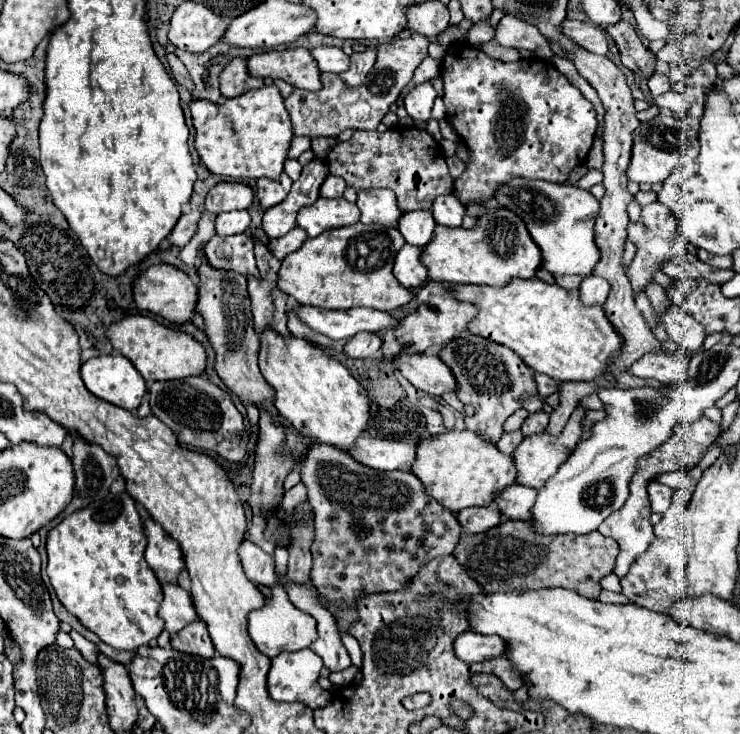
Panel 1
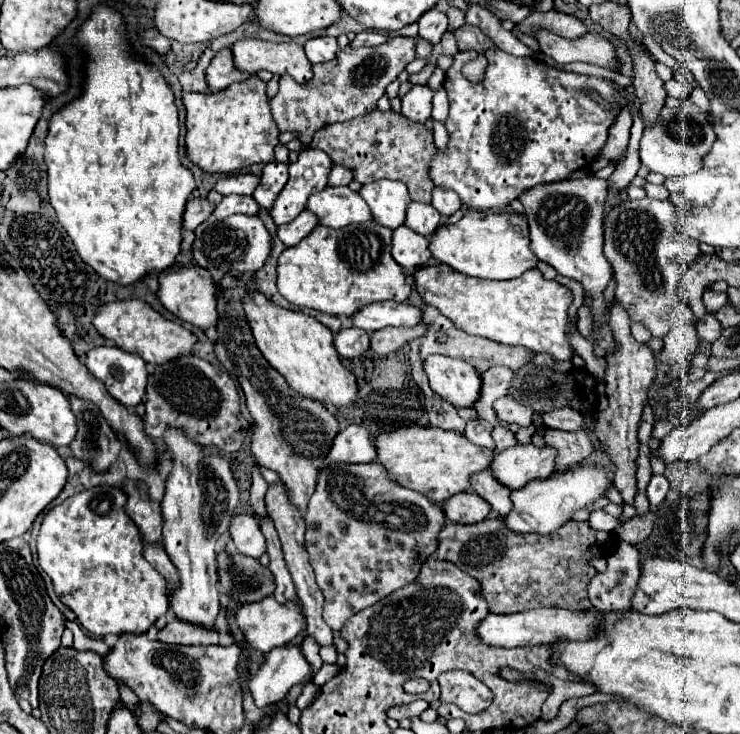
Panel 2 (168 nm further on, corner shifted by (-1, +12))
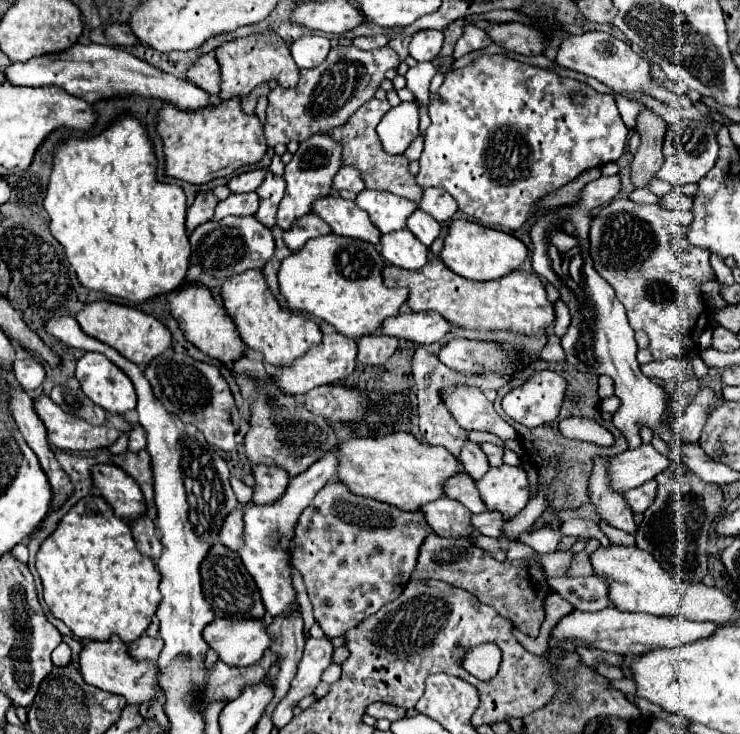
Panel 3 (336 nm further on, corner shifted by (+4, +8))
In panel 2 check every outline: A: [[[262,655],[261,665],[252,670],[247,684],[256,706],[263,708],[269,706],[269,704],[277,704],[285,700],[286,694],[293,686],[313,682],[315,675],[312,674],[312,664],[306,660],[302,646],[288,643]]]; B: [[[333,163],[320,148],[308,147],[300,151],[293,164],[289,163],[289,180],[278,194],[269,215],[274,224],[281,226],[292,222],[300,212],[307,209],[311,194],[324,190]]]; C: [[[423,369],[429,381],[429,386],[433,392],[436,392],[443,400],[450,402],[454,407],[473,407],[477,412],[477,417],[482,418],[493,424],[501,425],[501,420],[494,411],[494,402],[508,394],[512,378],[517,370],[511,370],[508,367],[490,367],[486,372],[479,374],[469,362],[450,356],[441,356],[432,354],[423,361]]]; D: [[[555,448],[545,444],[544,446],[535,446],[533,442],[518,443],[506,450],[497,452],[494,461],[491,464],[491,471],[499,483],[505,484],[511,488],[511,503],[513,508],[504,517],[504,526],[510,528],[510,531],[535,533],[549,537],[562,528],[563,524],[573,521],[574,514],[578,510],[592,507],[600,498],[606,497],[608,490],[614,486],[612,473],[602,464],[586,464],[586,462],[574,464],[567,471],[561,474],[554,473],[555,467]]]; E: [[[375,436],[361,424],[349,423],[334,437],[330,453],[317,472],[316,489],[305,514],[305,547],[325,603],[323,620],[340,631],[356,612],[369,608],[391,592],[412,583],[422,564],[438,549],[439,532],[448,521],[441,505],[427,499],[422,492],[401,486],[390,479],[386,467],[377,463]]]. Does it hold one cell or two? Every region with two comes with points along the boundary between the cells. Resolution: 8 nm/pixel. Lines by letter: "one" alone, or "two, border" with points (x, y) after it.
A: one
B: one
C: two, border (480, 374), (480, 391), (473, 406)
D: two, border (553, 473), (544, 478), (535, 478), (513, 491)
E: two, border (376, 461), (357, 463), (337, 462), (323, 467)

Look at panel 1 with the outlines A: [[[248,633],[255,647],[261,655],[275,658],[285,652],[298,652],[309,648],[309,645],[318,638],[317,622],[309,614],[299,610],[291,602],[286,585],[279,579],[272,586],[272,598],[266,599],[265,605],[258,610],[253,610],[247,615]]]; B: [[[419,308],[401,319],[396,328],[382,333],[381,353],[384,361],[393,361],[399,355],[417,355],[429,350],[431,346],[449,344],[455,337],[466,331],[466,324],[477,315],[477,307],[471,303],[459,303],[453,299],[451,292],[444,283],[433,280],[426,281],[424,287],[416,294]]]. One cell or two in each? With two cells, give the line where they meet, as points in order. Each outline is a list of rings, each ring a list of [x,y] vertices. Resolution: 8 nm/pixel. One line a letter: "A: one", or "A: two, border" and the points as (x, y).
A: one
B: one

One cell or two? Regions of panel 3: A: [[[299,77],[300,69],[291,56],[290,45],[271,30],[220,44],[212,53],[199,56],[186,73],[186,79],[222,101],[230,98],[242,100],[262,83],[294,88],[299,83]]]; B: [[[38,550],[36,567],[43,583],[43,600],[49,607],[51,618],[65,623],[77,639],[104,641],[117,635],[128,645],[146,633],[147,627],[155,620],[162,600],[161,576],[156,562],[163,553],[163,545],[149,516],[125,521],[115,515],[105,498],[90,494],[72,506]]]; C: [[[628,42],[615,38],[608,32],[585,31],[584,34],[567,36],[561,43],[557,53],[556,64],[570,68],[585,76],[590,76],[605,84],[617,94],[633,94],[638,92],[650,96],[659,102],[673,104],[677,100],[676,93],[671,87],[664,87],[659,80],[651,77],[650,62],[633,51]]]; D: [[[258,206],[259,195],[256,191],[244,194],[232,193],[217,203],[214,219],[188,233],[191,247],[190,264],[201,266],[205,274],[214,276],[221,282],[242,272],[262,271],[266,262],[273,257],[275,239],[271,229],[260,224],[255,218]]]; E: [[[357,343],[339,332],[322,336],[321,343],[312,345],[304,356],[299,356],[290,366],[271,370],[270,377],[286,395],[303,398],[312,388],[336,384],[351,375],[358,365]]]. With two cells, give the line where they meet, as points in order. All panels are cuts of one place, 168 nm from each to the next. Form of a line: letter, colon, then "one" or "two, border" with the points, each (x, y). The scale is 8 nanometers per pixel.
A: two, border (213, 52), (219, 66), (218, 95)
B: two, border (130, 522), (129, 527), (136, 548), (142, 554), (148, 555), (155, 563)
C: one
D: two, border (253, 215), (231, 214), (220, 219), (213, 219)
E: one

